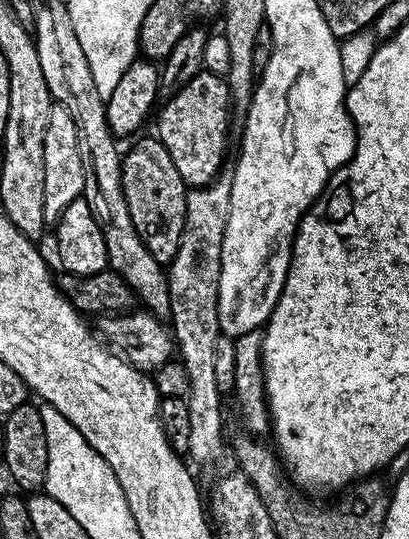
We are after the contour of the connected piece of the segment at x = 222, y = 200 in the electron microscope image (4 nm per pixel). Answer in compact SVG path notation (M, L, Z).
M221 174L203 188L195 188L185 193L185 221L179 250L173 263L168 265L169 293L171 294L171 314L168 323L171 325L173 342L179 362L187 370L189 379L189 413L191 414L191 442L187 453L190 461L198 460L209 464L221 452L221 400L223 394L215 382L215 342L223 335L219 326L219 270L223 254L223 230L227 226L227 214L231 202L232 175Z

